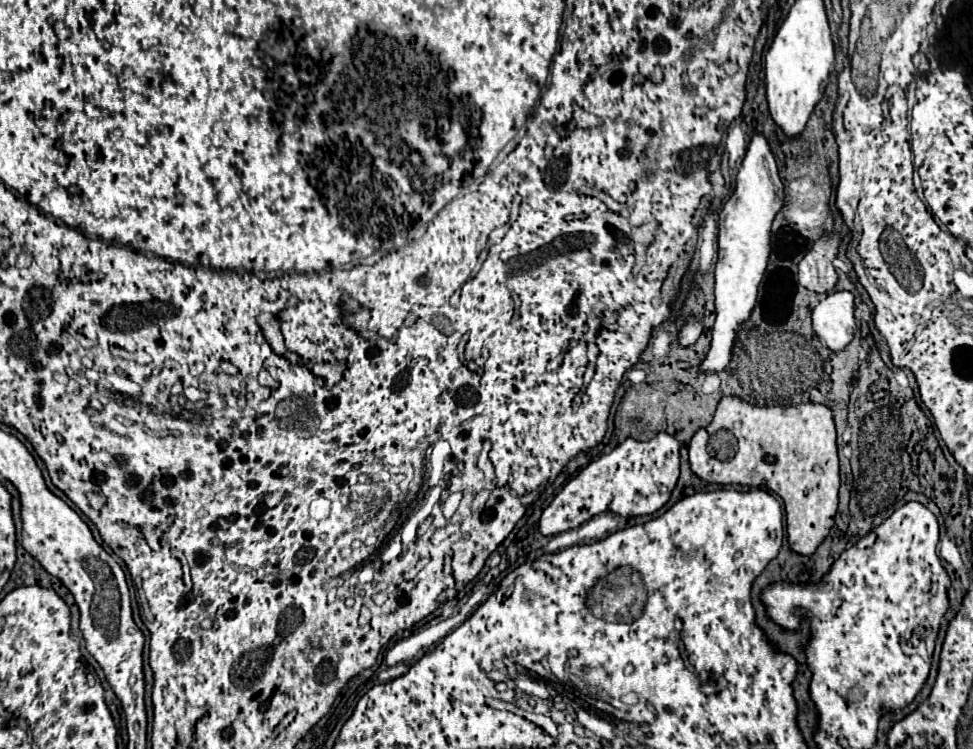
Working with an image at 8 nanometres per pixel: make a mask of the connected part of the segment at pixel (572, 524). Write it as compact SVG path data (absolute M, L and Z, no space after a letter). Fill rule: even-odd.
M660 432L648 442L628 438L610 454L590 462L574 480L570 480L560 494L542 512L538 530L542 536L554 536L566 530L574 530L586 520L602 512L614 512L624 518L650 516L658 512L676 486L680 470L680 444L666 432Z

